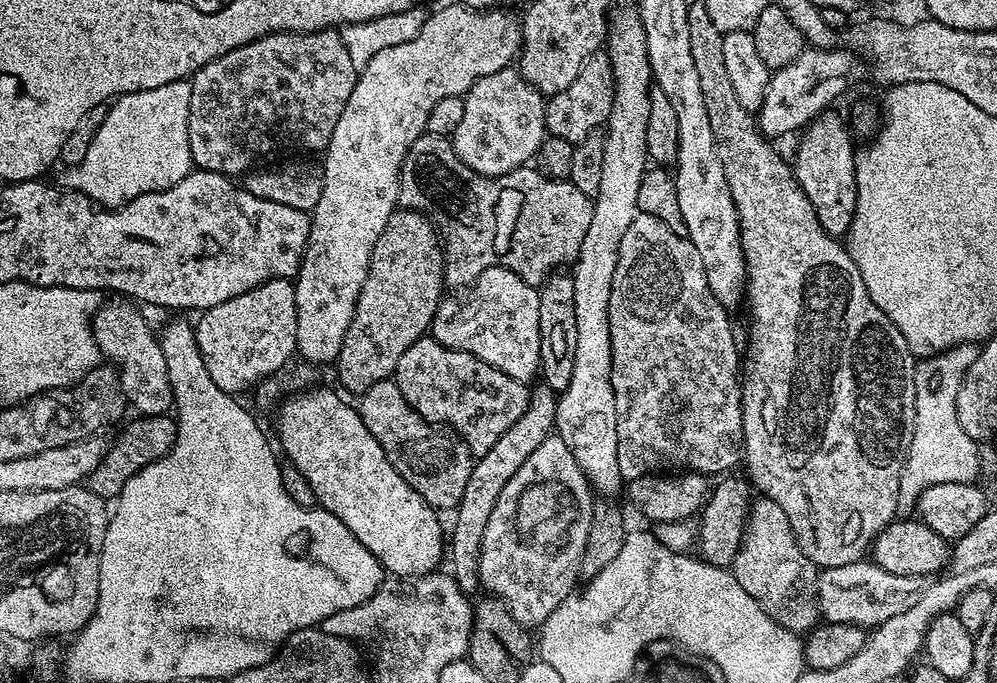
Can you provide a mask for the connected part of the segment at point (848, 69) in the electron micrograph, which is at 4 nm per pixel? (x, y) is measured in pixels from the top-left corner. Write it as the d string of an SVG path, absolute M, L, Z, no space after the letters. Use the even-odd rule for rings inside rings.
M807 47L790 66L782 66L771 73L766 98L758 113L760 131L769 138L784 136L787 132L799 133L808 127L822 112L827 112L844 92L848 76L856 68L857 53L849 48Z

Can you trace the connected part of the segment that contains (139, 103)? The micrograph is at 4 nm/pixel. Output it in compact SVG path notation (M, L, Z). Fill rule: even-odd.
M175 80L154 90L123 93L109 107L108 114L91 140L90 150L72 166L62 180L71 191L86 194L96 204L118 208L142 194L161 192L176 185L193 171L189 144L189 108L191 81Z

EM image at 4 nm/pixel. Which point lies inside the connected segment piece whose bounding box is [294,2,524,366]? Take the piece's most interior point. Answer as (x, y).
(394, 93)

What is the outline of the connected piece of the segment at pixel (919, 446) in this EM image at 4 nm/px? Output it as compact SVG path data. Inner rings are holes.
M959 344L946 348L934 356L923 357L917 363L914 386L916 387L916 413L914 414L914 438L910 438L910 450L902 470L898 490L898 509L908 514L915 509L921 494L930 486L942 482L971 484L980 472L981 445L958 422L956 395L962 386L962 378L974 358L978 358L981 345ZM909 511L909 512L908 512Z

